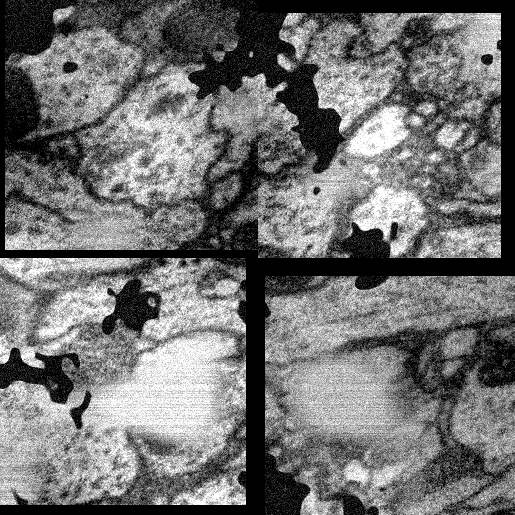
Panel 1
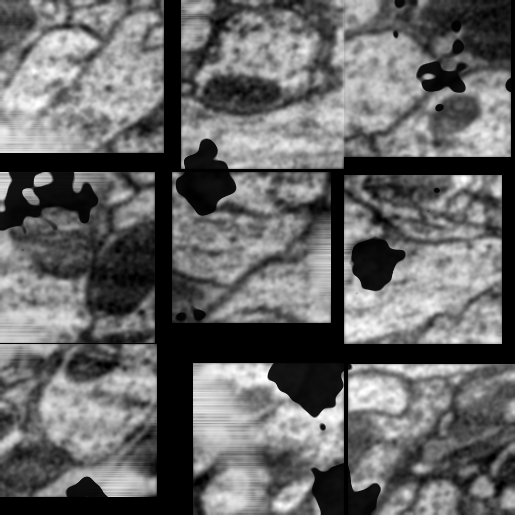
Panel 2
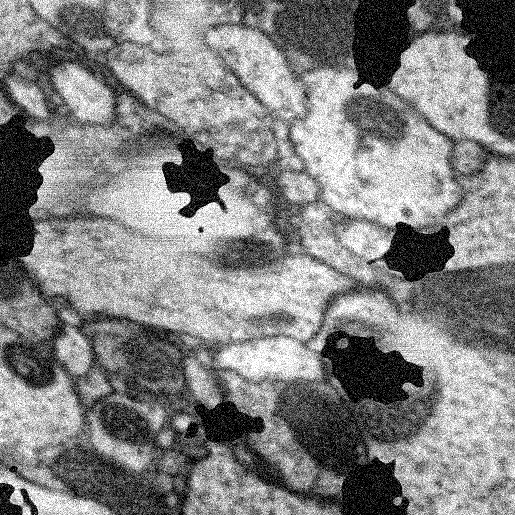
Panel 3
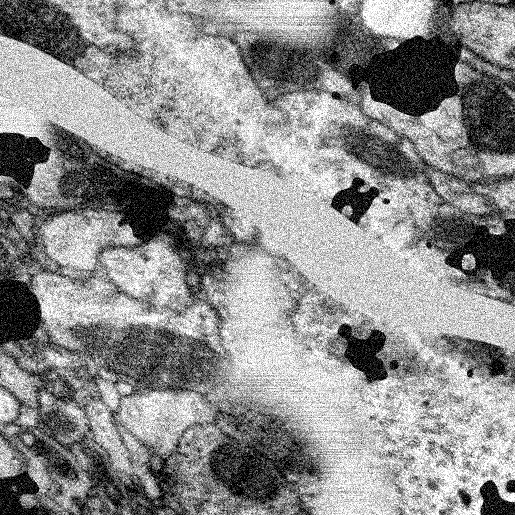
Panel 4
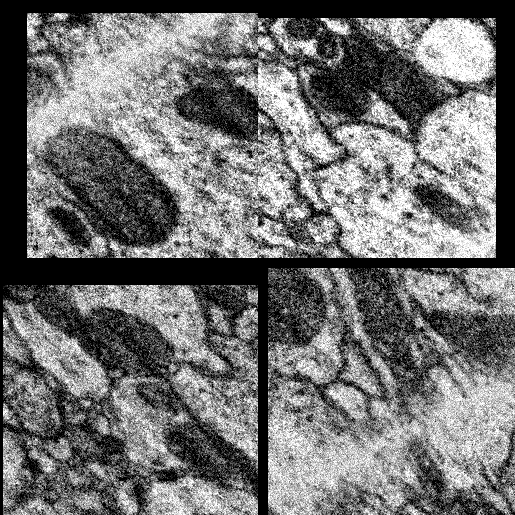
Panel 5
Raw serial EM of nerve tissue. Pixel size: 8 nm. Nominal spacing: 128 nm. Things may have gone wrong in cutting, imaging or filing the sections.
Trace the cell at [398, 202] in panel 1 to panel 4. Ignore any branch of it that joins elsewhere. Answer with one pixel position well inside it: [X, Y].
[72, 240]

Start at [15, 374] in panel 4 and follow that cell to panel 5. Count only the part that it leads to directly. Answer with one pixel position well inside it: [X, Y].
[356, 372]

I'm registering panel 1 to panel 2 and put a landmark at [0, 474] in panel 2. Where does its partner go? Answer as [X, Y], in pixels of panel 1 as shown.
[406, 491]

